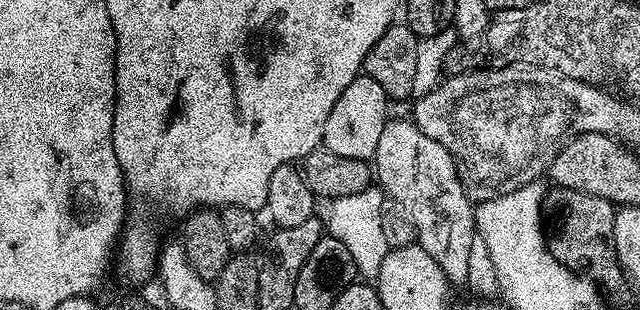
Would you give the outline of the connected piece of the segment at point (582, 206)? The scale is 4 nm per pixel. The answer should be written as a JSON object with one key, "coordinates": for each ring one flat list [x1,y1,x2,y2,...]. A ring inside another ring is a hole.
{"coordinates":[[558,187,552,190,545,197,546,216,555,217,555,226,552,229,550,226,547,237,547,250,567,269,591,278,604,290,624,288,623,269,619,266,613,243,616,206,597,195]]}

